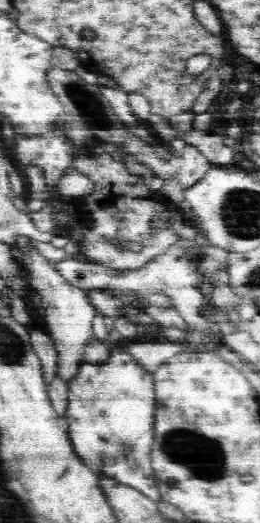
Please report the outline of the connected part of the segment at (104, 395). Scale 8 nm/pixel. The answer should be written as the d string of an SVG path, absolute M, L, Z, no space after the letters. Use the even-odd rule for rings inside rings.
M112 350L110 357L99 363L98 365L92 365L91 363L84 363L81 370L72 379L67 382L68 387L68 411L66 411L66 419L70 423L69 439L74 443L73 449L77 453L77 456L82 459L82 462L92 468L100 476L114 477L114 480L118 480L118 483L125 484L128 487L132 487L144 494L144 496L150 497L150 500L154 501L154 504L158 505L161 501L161 494L154 481L154 469L151 467L151 447L154 439L154 413L156 411L155 389L153 374L146 371L135 359L132 354L126 350Z

